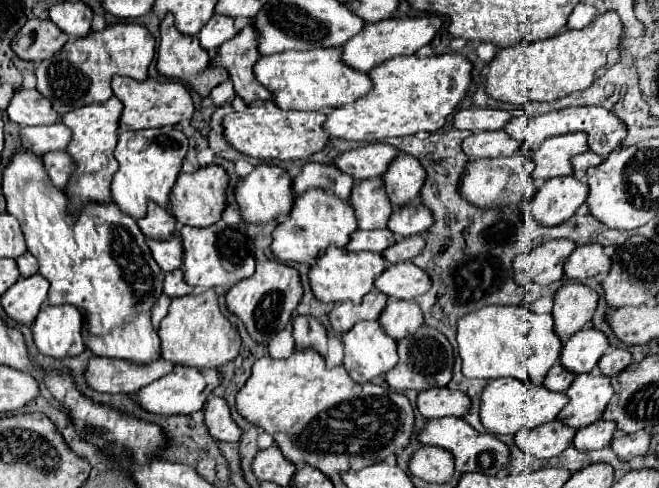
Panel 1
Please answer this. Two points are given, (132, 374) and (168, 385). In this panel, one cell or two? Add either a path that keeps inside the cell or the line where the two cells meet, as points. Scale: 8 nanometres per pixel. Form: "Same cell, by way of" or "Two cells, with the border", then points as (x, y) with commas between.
Two cells, with the border (131, 394), (139, 391), (142, 387), (147, 387), (152, 381), (168, 375), (168, 373), (174, 370), (175, 366)

